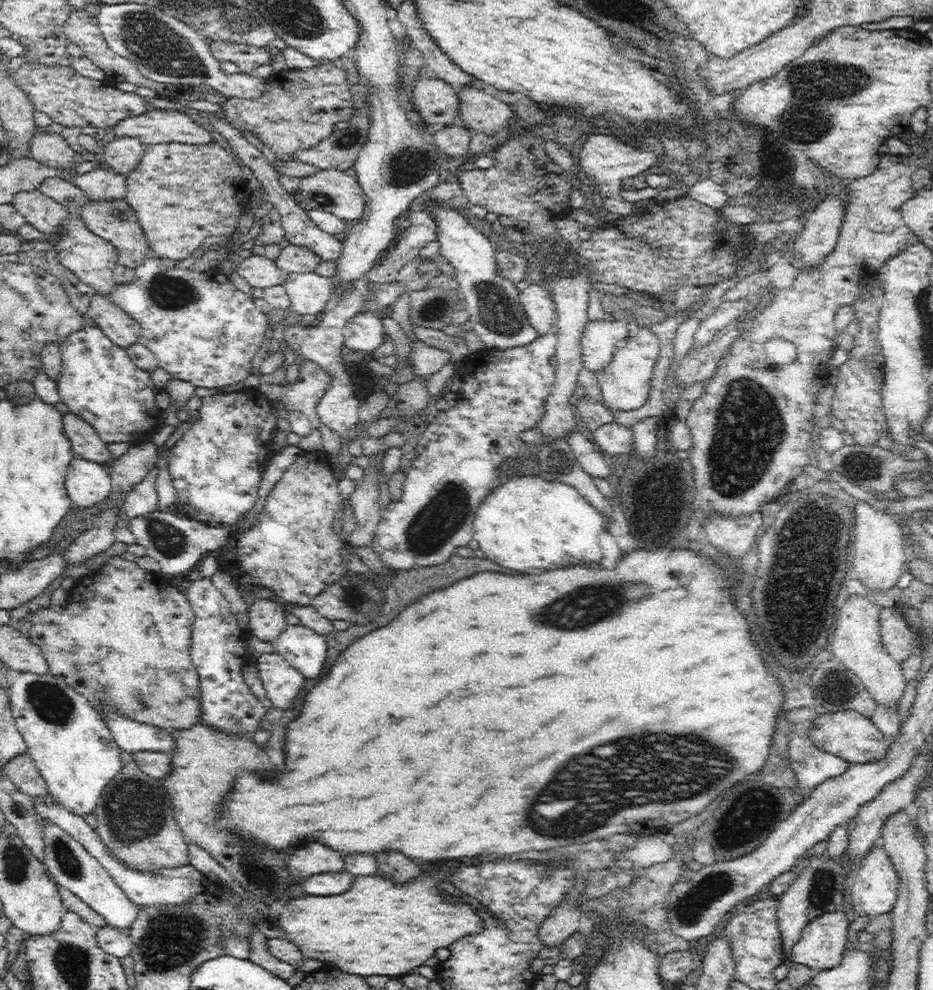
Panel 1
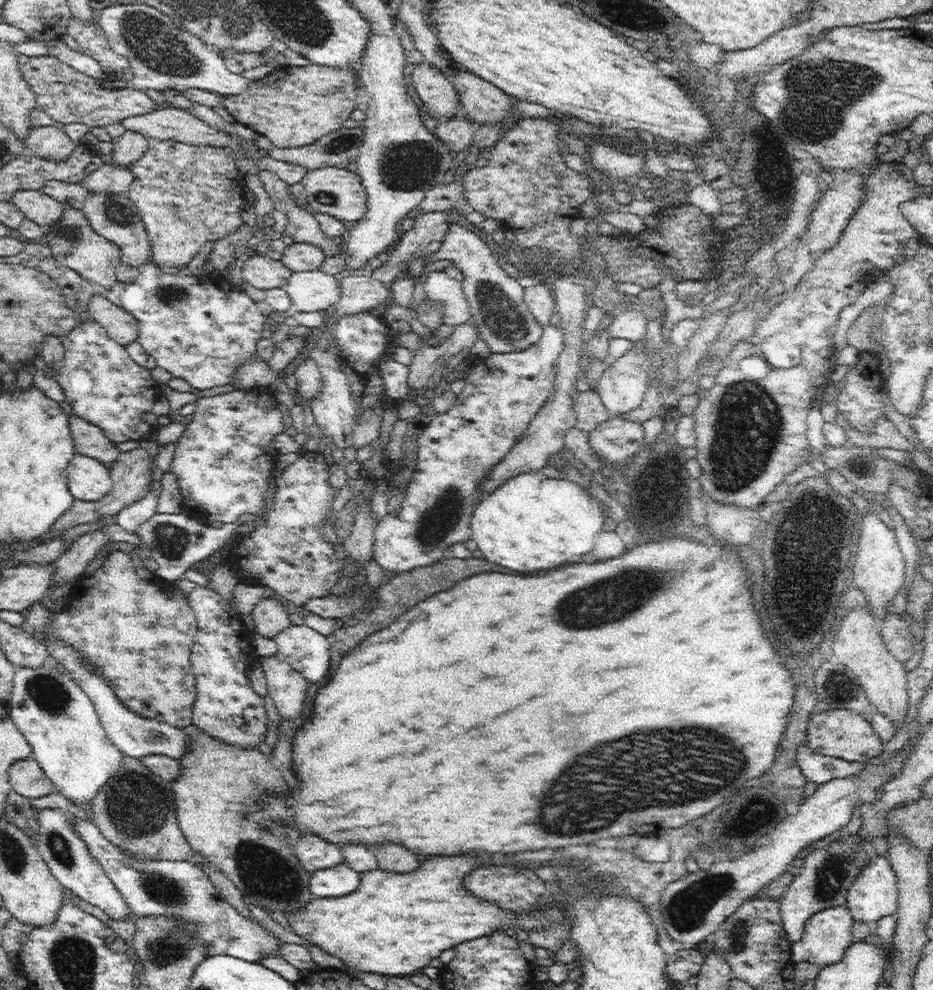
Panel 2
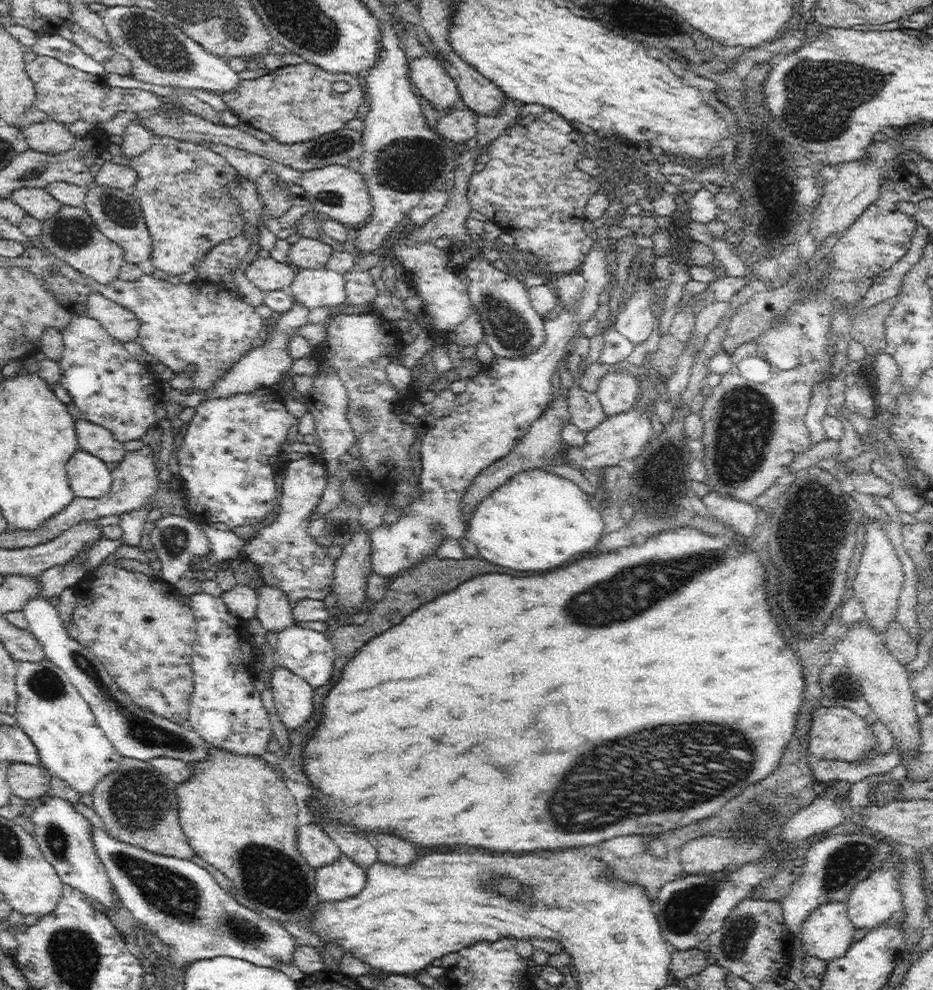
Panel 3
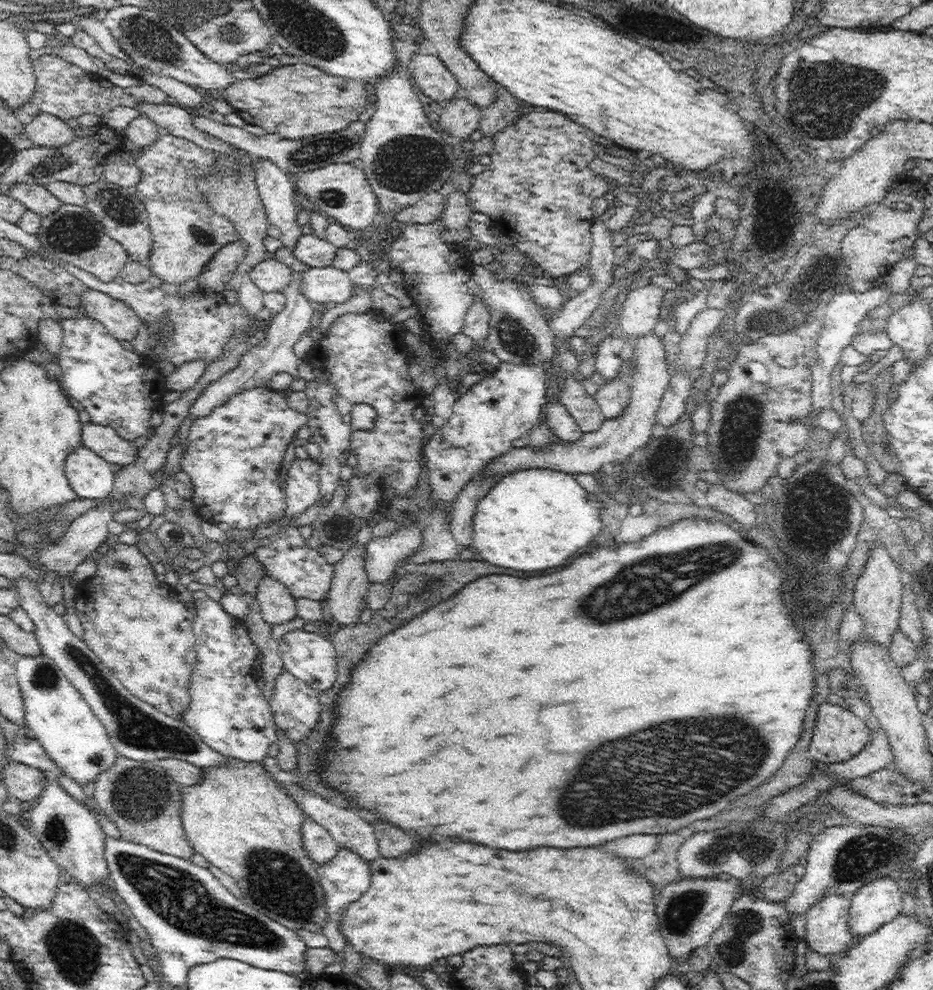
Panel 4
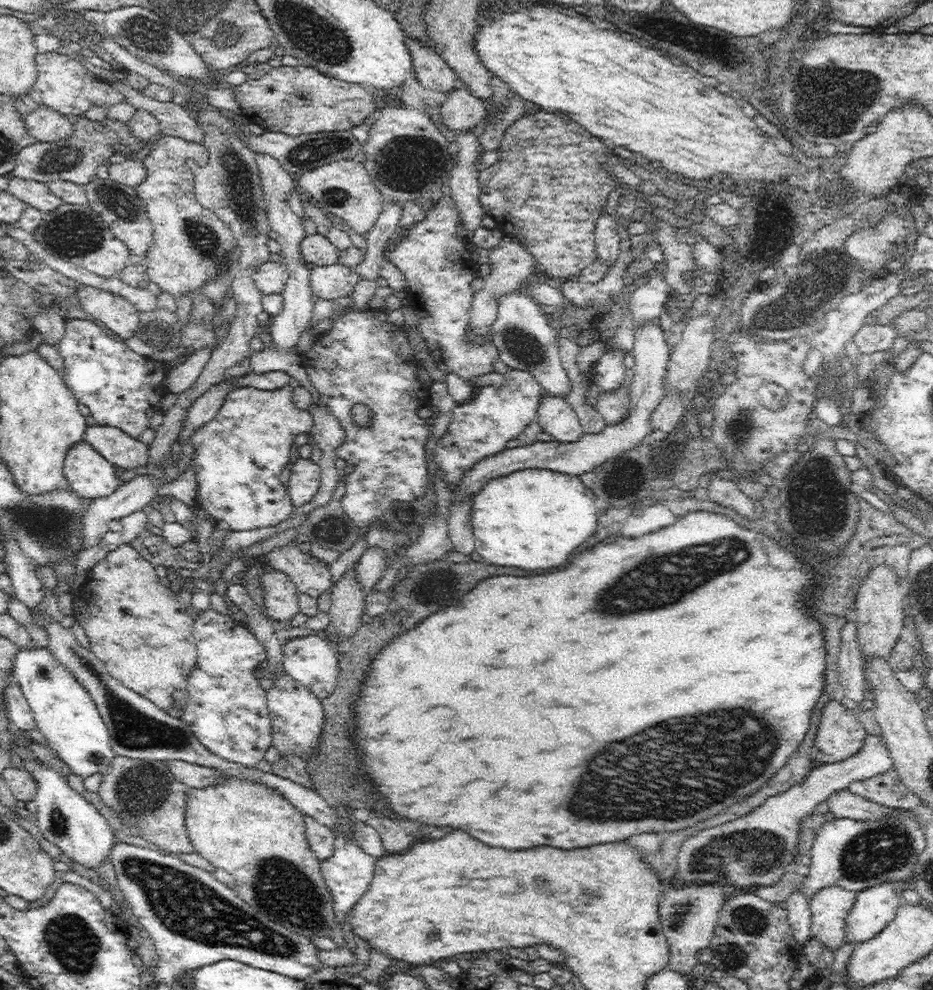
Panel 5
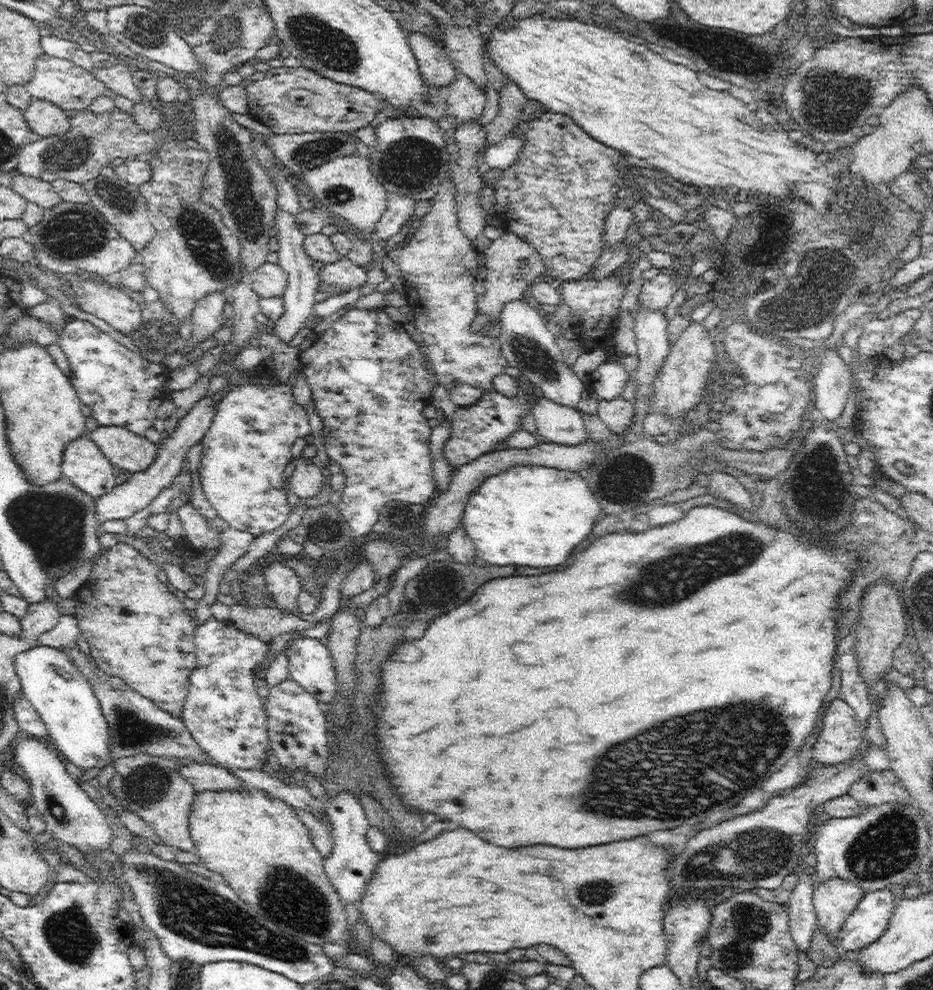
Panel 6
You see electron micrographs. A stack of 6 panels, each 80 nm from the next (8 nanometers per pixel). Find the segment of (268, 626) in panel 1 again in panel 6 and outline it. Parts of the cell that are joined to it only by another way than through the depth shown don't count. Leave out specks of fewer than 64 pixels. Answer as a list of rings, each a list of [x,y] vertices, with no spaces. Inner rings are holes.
[[[278,560],[264,566],[262,571],[270,596],[275,600],[278,609],[292,613],[292,610],[297,608],[298,595],[303,591],[298,573],[290,567],[278,563]]]

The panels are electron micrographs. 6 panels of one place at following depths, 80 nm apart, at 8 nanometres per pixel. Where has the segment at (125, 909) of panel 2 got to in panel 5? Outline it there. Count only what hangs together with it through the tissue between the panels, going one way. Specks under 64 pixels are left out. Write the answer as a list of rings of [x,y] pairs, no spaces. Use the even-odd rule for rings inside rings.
[[[35,764],[29,766],[32,777],[36,778],[38,792],[30,806],[37,817],[37,827],[44,838],[56,844],[64,855],[80,865],[94,869],[102,866],[109,858],[116,838],[104,816],[81,794],[74,792],[66,777],[54,771],[50,765]]]

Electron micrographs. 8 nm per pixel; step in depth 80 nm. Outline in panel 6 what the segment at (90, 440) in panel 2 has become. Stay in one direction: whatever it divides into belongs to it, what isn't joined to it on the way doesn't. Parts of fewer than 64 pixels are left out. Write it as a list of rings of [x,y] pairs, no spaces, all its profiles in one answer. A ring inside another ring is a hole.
[[[104,425],[94,431],[86,431],[102,454],[118,470],[130,473],[146,470],[157,455],[159,444],[152,443],[145,435],[137,435],[118,425]]]

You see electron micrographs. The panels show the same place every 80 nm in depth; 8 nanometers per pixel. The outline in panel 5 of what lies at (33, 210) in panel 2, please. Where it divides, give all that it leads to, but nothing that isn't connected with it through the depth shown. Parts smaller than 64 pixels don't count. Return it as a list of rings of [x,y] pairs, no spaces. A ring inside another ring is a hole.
[[[10,177],[7,191],[23,200],[26,205],[37,208],[42,214],[58,208],[63,203],[62,198],[50,189],[50,185],[43,182]]]

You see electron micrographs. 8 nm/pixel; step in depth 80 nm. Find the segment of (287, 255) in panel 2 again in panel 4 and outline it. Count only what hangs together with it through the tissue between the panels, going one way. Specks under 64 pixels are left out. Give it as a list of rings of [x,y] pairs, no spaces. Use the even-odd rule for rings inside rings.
[[[314,234],[303,235],[294,248],[294,257],[312,268],[327,268],[333,264],[338,248]]]

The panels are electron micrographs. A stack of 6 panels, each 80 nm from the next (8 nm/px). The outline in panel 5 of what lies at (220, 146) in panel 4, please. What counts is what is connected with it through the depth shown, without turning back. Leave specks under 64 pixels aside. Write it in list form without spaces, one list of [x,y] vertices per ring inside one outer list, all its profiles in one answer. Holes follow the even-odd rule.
[[[124,67],[111,71],[115,74],[115,79],[111,79],[110,83],[136,109],[148,111],[158,119],[161,135],[172,135],[196,143],[205,139],[204,131],[199,127],[196,117],[190,117],[190,113],[182,105],[173,101],[159,101],[140,93],[126,82],[128,71]]]

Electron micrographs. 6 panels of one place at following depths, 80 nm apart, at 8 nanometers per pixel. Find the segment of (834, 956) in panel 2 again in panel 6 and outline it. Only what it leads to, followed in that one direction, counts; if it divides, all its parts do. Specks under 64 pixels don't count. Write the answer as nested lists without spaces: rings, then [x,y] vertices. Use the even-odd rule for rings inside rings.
[[[840,877],[829,878],[828,880],[819,882],[814,887],[812,902],[816,919],[818,919],[816,926],[820,927],[820,929],[828,935],[828,939],[832,939],[832,942],[838,940],[840,928],[842,928],[847,916],[850,916],[851,912],[858,906],[858,902],[862,900],[865,892],[866,891],[856,885],[856,883]]]

